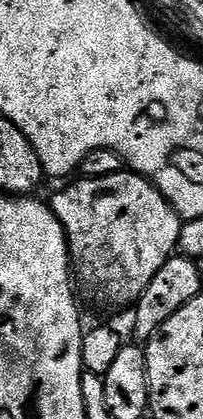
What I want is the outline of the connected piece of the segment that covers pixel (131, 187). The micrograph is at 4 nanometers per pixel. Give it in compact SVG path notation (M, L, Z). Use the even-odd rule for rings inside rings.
M125 169L109 177L82 177L77 180L50 199L52 211L63 225L67 237L77 284L84 286L85 295L98 305L131 306L150 285L165 261L175 254L183 222L165 196L136 172Z

